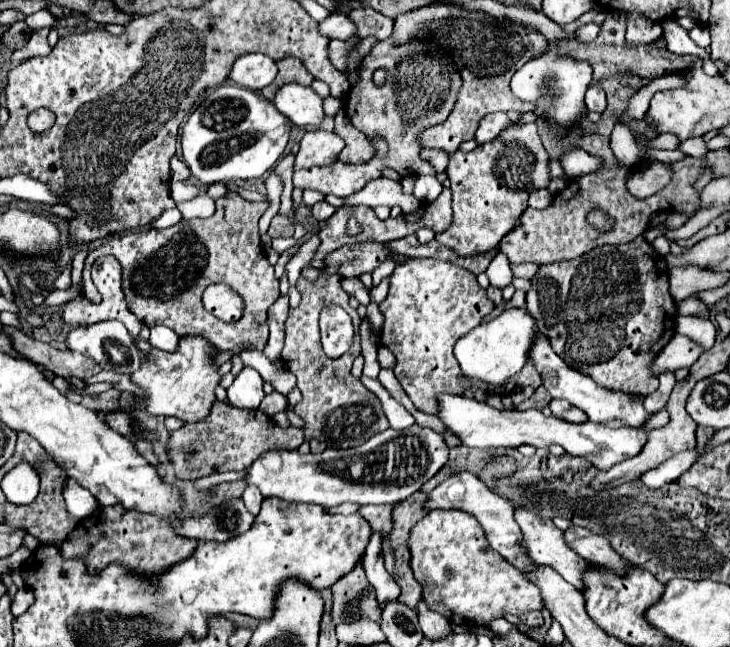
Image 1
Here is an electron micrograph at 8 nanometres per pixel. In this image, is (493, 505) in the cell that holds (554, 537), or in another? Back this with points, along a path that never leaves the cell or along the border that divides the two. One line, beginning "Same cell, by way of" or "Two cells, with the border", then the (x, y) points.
Two cells, with the border (516, 505), (514, 508), (515, 521), (521, 528), (525, 549), (528, 549), (529, 557), (539, 565)

